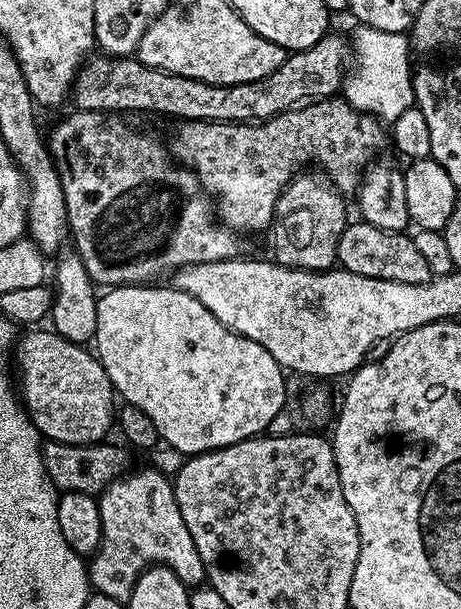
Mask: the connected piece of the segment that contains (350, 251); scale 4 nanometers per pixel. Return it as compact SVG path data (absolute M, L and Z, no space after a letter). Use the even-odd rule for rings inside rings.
M362 221L348 222L337 245L338 266L349 273L361 273L361 277L377 277L381 281L401 281L404 285L421 285L433 278L429 264L417 249L414 238L402 231L377 229Z

